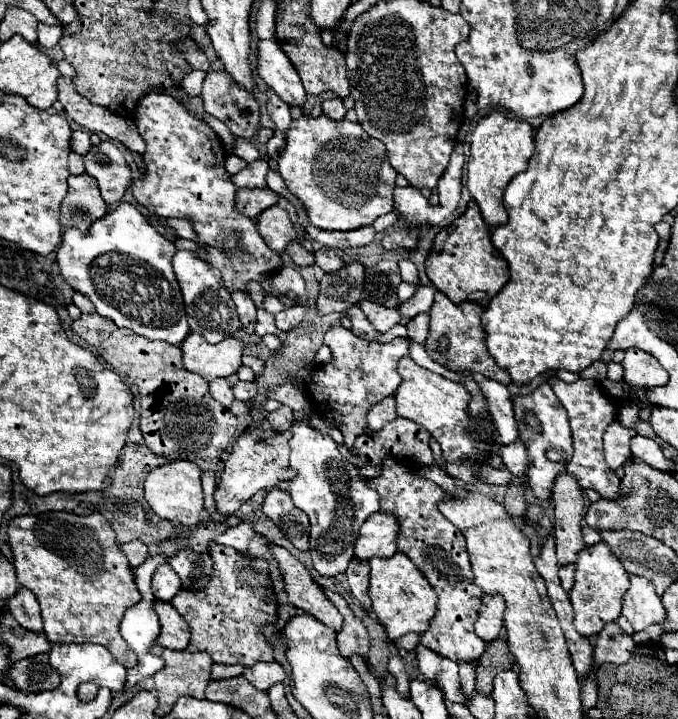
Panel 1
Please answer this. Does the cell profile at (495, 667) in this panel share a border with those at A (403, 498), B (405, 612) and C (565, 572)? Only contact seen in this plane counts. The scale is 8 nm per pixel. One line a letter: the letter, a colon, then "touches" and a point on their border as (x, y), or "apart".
A: touches (482, 652)
B: apart
C: apart

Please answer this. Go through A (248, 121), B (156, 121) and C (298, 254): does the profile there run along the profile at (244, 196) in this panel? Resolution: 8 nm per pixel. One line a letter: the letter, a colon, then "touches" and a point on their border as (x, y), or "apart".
A: apart
B: touches (238, 210)
C: apart

